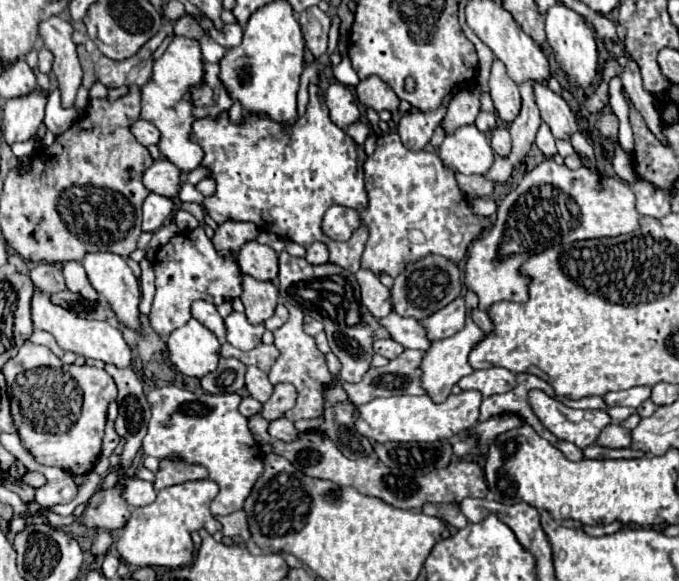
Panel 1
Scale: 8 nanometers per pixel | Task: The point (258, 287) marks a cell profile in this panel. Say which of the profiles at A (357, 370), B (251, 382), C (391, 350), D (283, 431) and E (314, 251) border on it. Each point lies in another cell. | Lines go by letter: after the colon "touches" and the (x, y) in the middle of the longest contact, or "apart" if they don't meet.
A: touches (278, 291)
B: apart
C: apart
D: apart
E: apart

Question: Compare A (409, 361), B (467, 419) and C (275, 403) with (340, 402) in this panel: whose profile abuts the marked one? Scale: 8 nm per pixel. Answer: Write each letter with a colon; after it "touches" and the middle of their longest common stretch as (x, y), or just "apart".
A: touches (348, 395)
B: touches (356, 427)
C: apart

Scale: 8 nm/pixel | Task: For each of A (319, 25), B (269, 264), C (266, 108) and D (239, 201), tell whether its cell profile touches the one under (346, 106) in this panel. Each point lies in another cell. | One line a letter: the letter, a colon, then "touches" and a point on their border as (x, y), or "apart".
A: apart
B: apart
C: apart
D: touches (330, 117)

